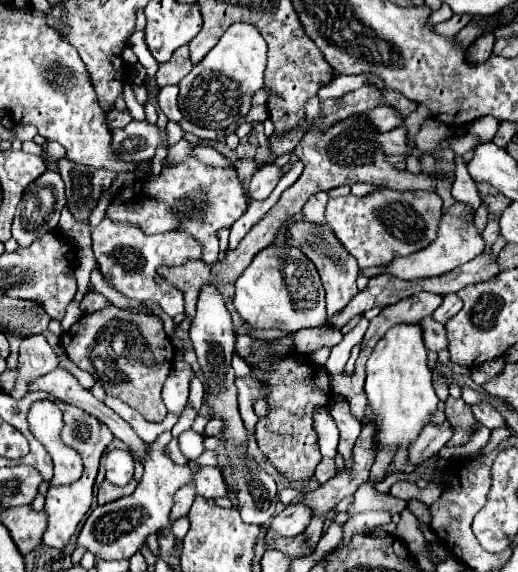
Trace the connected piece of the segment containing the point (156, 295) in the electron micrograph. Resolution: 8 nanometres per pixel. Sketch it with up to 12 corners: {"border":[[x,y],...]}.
{"border":[[103,218],[93,228],[101,274],[175,318],[183,292],[159,266],[201,260],[183,230],[147,236]]}

